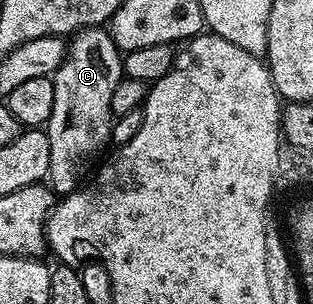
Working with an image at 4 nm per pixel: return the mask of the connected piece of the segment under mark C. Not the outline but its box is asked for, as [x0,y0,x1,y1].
[45,28,124,196]

